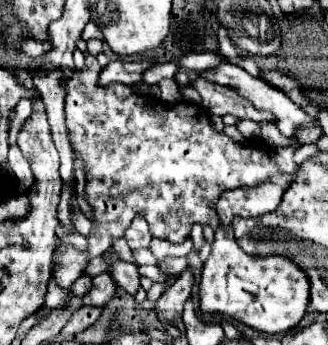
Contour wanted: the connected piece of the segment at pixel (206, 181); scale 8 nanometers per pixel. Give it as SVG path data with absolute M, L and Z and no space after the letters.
M87 56L85 68L65 70L67 76L63 86L69 96L69 102L65 104L69 140L71 146L85 160L85 180L87 180L85 194L95 210L95 222L89 236L87 252L79 252L69 246L59 246L61 254L53 264L53 276L57 284L63 288L71 288L71 284L83 274L89 258L101 256L111 246L111 240L123 236L123 232L133 220L133 214L141 212L147 218L149 230L155 238L179 244L189 238L193 224L211 226L213 230L217 230L221 220L217 218L215 206L223 190L239 188L239 186L257 186L257 182L271 178L273 174L279 172L279 166L275 164L271 152L263 148L261 142L249 140L243 144L235 144L229 136L217 132L211 126L209 114L205 110L201 112L195 104L179 102L173 106L163 106L163 102L145 100L145 94L137 94L123 84L99 86L97 84L99 70L101 66L93 56Z

